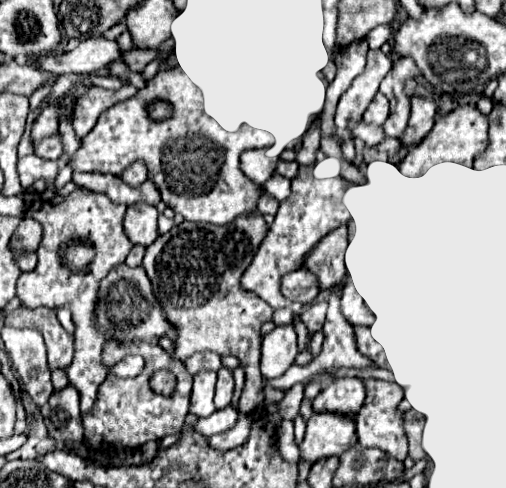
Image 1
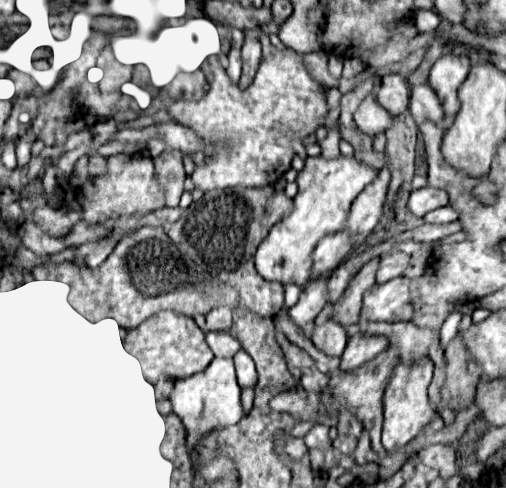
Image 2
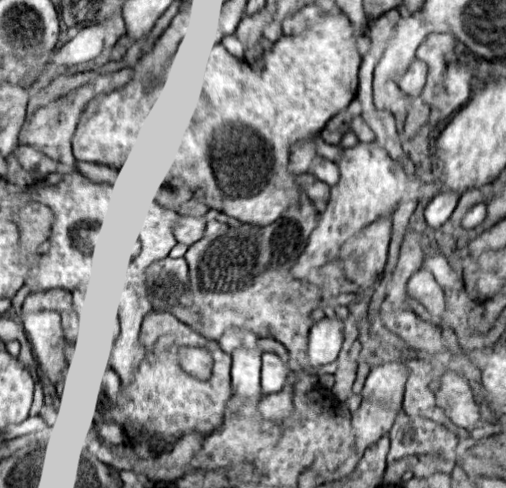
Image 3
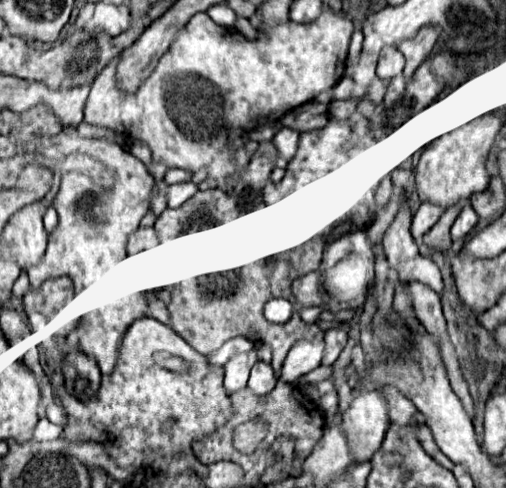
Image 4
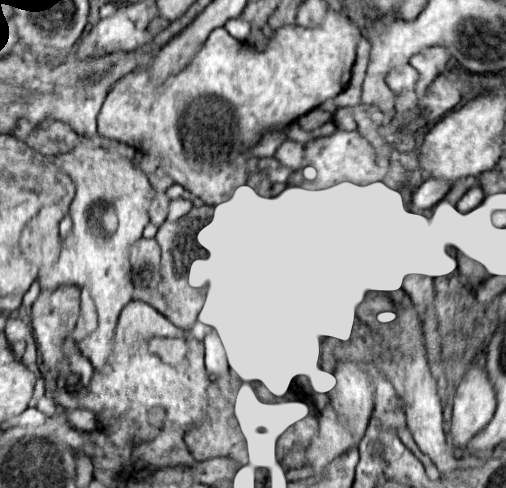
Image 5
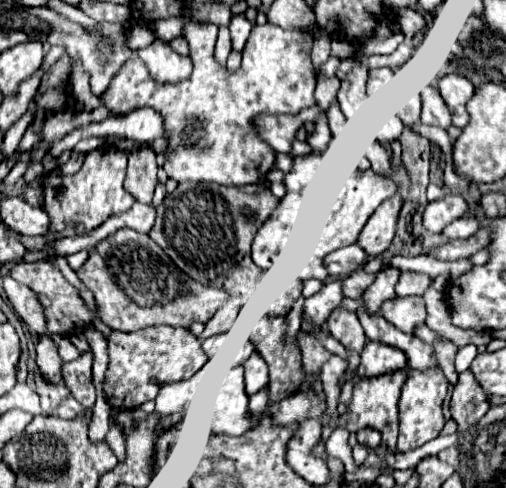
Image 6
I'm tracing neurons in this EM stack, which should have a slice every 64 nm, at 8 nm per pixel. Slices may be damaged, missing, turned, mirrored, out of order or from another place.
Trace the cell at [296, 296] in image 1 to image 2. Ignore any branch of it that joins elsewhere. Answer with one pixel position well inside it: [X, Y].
[329, 255]

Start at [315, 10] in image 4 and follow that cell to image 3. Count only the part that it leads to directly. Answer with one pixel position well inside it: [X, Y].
[307, 17]

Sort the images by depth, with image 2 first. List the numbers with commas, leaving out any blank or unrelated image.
2, 6, 1, 3, 5, 4

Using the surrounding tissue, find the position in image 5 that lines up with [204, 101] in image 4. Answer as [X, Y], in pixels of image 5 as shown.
[212, 120]

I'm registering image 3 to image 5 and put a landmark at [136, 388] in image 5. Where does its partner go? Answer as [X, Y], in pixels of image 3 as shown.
[157, 397]

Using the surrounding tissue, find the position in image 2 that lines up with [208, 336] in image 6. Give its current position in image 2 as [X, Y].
[209, 329]

